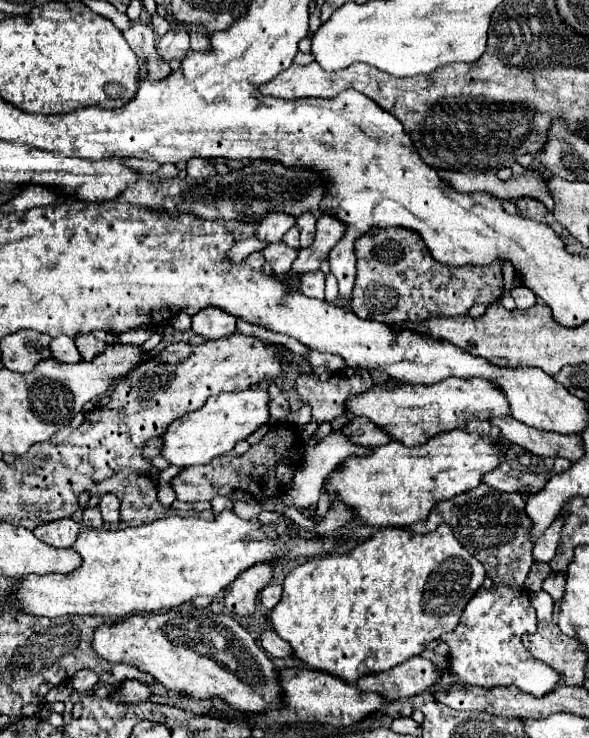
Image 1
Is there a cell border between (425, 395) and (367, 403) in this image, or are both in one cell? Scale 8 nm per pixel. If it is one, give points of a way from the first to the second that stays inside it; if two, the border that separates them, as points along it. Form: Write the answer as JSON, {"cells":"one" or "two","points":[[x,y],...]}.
{"cells":"one","points":[[407,397]]}

